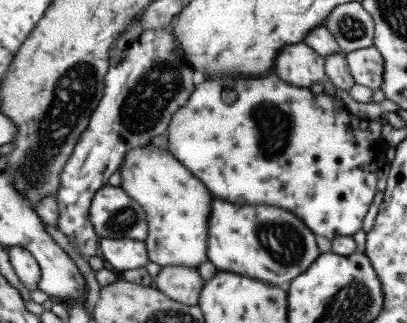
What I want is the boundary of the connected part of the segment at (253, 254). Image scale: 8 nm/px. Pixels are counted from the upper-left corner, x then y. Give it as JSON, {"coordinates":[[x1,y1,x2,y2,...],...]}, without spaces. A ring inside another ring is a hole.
{"coordinates":[[210,197,210,215,206,223,208,261,222,271,232,271,242,277,258,279,288,291,290,281,304,273,318,257,314,235,298,221,290,211,260,205,260,207,238,207,220,199]]}

